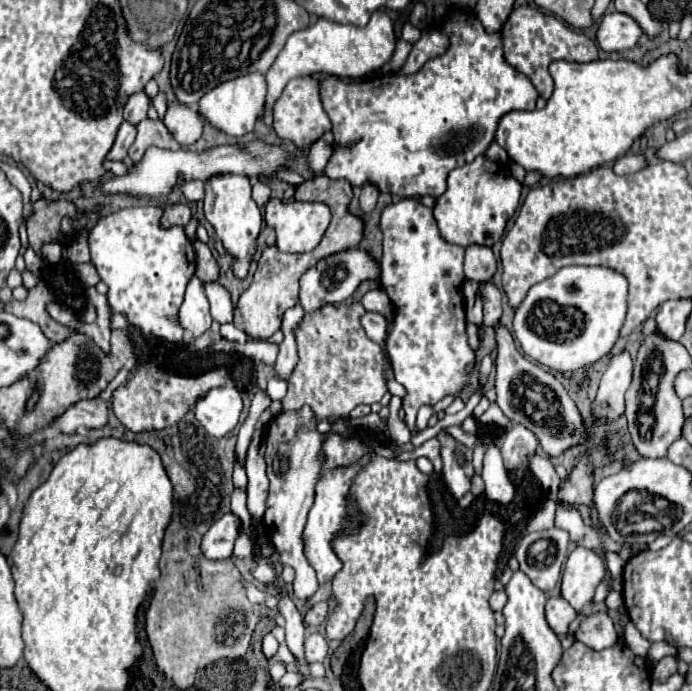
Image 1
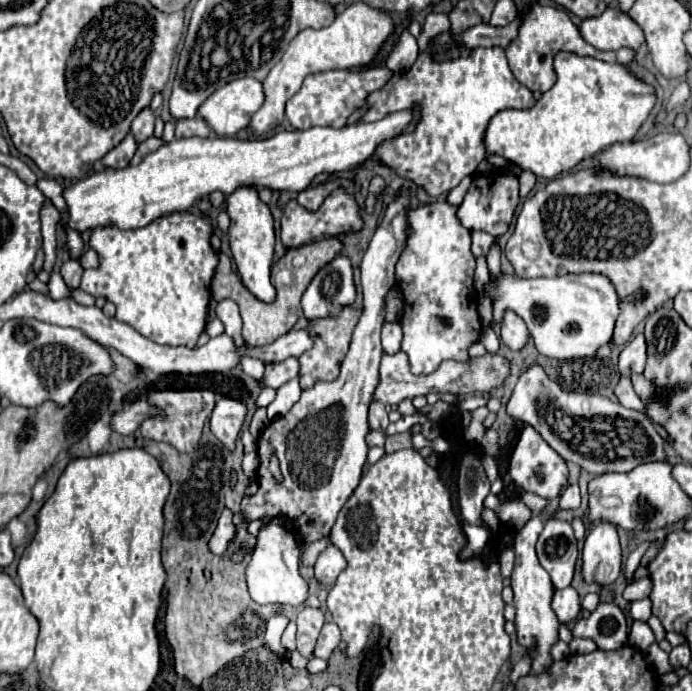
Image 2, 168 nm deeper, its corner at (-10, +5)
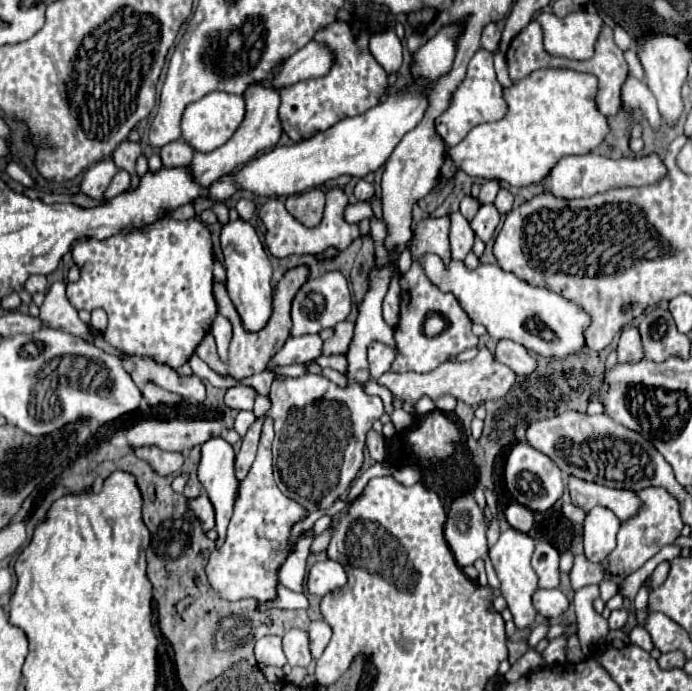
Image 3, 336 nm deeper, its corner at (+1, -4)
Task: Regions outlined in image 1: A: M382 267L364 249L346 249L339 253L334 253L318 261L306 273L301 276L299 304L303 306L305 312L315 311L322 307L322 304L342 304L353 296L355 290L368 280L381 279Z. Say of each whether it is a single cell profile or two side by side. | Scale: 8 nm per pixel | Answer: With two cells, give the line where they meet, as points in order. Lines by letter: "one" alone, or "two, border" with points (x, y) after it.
A: one

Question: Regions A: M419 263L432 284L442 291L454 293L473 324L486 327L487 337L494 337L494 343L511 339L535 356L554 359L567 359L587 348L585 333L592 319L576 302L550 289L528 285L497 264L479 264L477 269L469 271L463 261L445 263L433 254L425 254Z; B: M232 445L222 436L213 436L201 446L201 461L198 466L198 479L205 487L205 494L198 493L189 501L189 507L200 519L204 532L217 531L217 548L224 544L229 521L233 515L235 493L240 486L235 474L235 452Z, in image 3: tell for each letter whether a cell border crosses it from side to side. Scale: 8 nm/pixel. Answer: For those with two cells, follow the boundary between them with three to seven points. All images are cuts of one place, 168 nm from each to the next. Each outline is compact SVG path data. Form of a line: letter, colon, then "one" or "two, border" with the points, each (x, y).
A: one
B: two, border (206, 493), (214, 512), (215, 528)

